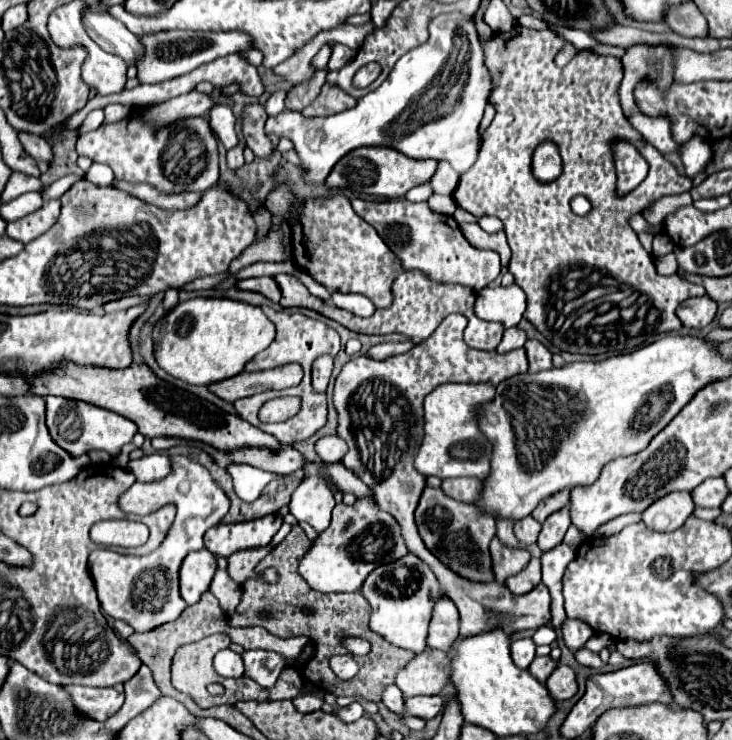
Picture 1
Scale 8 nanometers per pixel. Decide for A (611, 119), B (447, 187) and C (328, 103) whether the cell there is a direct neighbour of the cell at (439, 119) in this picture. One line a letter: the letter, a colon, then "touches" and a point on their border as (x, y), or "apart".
A: touches (486, 68)
B: touches (451, 165)
C: touches (329, 114)

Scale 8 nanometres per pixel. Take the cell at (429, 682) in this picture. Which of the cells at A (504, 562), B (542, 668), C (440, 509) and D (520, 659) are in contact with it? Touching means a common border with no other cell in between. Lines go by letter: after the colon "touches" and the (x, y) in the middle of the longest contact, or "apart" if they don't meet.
A: apart
B: apart
C: apart
D: apart

